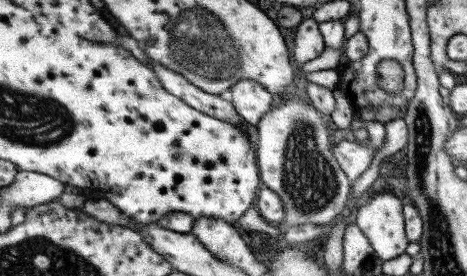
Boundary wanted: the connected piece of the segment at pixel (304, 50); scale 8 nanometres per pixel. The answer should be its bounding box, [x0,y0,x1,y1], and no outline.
[293,19,324,64]

